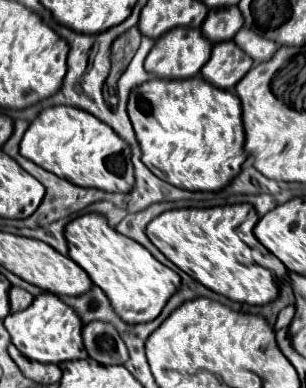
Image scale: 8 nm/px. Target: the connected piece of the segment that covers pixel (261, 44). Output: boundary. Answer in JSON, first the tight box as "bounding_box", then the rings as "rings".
{"bounding_box":[232,28,278,64],"rings":[[[242,28],[232,40],[236,42],[236,46],[240,46],[254,60],[254,64],[270,60],[274,56],[274,52],[278,50],[276,42],[270,42],[270,40],[262,38],[260,34],[254,34],[248,28]]]}

